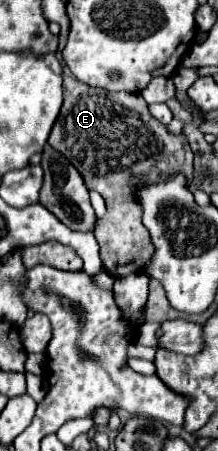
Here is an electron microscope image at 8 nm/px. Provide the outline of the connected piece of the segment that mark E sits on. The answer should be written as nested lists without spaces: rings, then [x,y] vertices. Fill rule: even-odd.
[[[70,75],[62,81],[64,103],[54,123],[48,143],[60,151],[82,175],[90,191],[98,191],[106,201],[106,215],[98,219],[94,237],[100,245],[100,259],[112,277],[140,273],[154,251],[150,235],[144,229],[138,201],[130,197],[130,177],[146,177],[146,181],[162,181],[170,173],[182,173],[186,187],[192,185],[194,167],[192,151],[184,135],[168,133],[166,125],[148,113],[148,105],[138,93],[114,93],[90,87]]]

